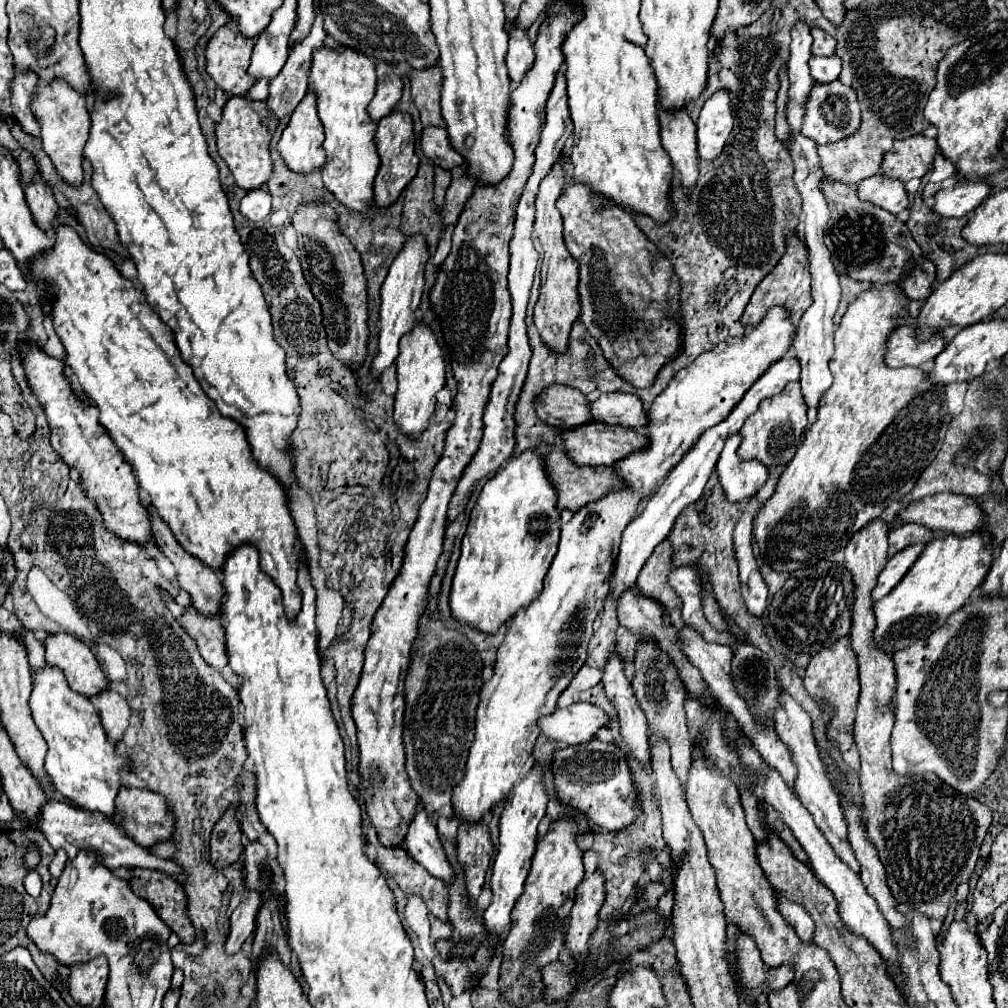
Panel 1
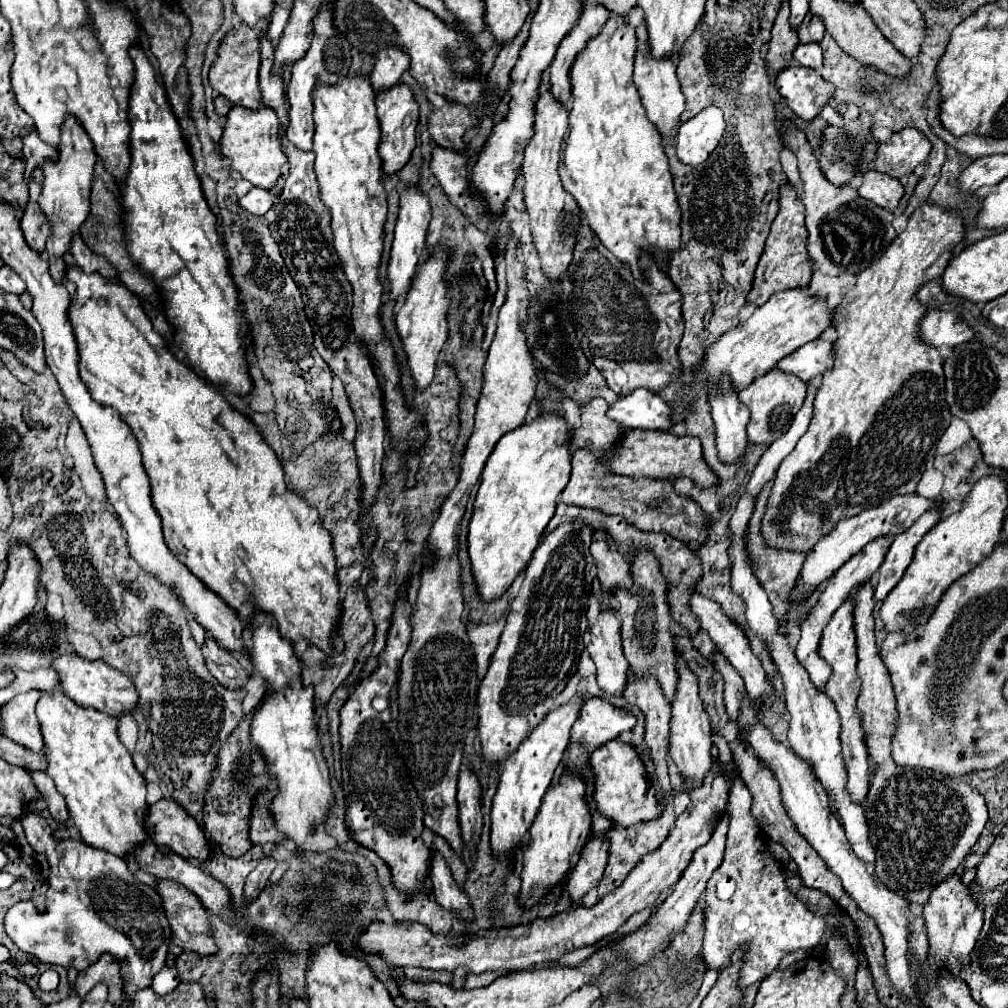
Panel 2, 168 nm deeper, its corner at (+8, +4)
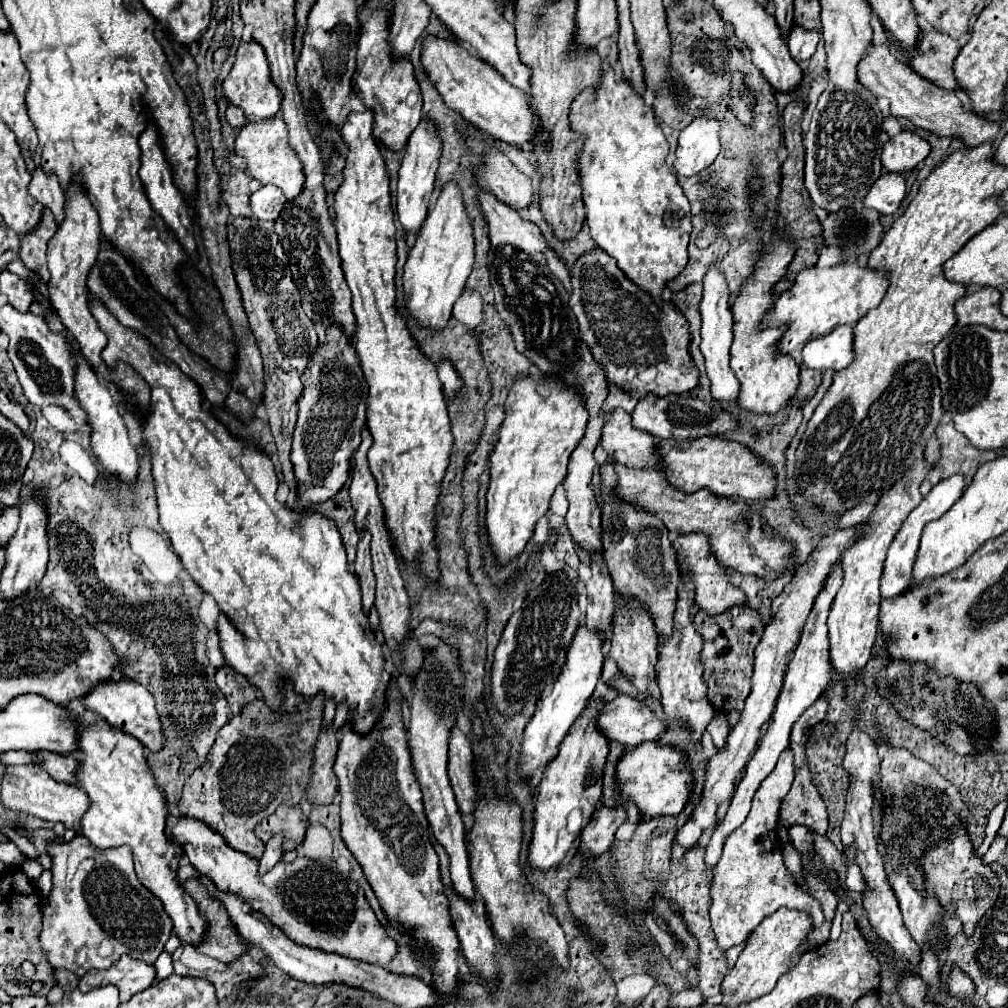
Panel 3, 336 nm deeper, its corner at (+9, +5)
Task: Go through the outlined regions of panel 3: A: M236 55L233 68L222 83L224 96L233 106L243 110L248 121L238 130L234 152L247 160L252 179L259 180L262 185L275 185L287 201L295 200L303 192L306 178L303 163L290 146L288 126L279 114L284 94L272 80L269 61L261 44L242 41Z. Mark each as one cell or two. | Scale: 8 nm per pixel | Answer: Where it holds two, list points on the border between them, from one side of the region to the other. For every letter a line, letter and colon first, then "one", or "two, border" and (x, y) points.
A: two, border (278, 114), (263, 119), (260, 122), (248, 123)

